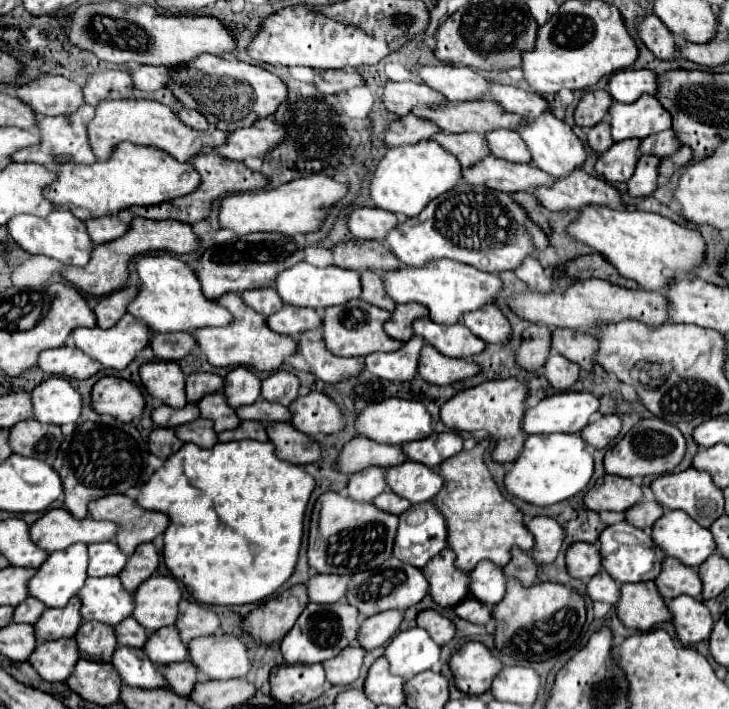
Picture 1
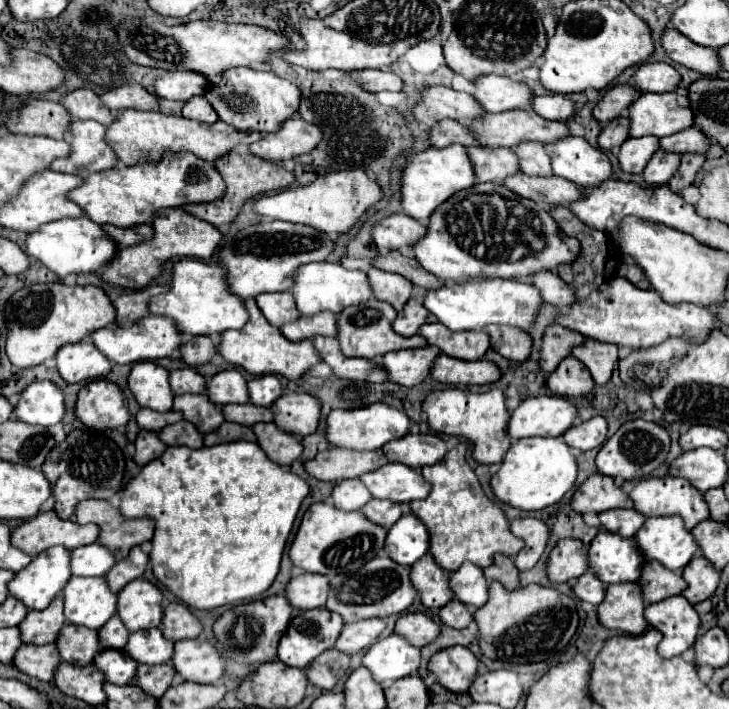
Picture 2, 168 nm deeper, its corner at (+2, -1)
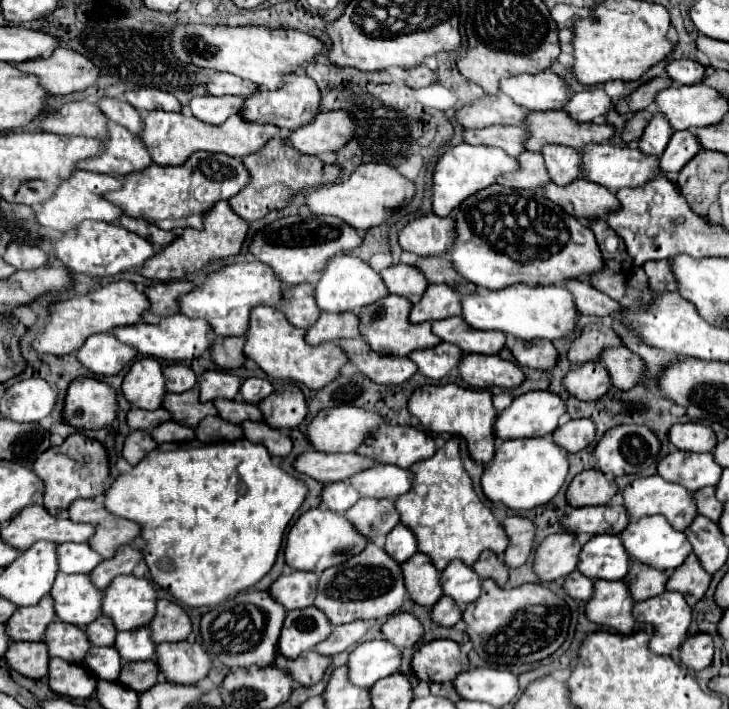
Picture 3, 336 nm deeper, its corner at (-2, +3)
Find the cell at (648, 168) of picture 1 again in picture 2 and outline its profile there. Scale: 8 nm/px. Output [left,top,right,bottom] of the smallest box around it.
[643,150,681,186]

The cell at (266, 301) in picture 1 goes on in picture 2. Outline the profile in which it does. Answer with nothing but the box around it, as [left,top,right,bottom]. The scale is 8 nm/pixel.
[255,292,301,328]

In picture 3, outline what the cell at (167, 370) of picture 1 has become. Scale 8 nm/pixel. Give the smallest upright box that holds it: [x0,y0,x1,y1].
[121,358,167,410]

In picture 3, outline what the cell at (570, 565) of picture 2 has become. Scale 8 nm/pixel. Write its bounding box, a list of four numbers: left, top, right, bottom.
[533,532,581,580]

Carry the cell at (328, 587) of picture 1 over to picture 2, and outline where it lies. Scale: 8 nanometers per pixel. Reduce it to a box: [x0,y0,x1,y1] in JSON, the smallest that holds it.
[285,574,329,610]

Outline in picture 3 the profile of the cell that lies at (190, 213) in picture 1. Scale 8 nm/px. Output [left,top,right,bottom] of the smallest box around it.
[227,138,339,222]

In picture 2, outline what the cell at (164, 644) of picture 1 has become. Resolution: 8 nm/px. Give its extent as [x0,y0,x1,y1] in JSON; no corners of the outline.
[123,628,173,664]

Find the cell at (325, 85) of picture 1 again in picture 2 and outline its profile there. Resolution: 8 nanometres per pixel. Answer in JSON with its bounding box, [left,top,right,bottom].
[359,70,403,92]

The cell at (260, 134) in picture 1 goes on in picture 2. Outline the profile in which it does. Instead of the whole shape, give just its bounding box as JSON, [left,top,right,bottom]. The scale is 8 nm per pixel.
[249,116,323,162]

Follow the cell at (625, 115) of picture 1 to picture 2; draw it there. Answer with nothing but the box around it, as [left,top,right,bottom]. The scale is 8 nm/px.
[629,92,695,136]

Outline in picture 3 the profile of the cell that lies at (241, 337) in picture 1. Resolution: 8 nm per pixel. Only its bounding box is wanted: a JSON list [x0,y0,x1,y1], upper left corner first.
[243,306,347,390]

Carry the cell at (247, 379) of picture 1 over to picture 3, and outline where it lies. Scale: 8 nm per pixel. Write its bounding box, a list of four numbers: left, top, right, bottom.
[199,370,241,402]

